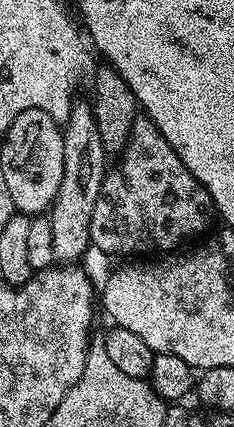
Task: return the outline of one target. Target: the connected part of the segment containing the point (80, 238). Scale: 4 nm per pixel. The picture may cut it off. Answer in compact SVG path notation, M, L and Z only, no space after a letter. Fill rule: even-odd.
M76 102L66 124L62 125L65 166L57 198L51 203L49 219L53 226L53 254L59 262L82 261L85 250L92 247L89 222L93 222L93 206L101 194L101 186L109 171L109 153L101 146L101 133L97 131L97 118L87 102Z

